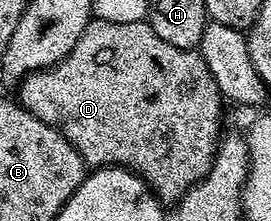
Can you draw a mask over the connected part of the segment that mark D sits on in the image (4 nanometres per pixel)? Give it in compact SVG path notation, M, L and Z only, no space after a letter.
M92 18L77 45L61 62L27 75L17 90L18 102L26 111L45 121L45 125L57 127L88 168L125 167L135 172L164 205L178 204L190 187L207 176L224 130L225 100L203 56L198 50L177 49L177 45L161 41L145 21L114 23Z

